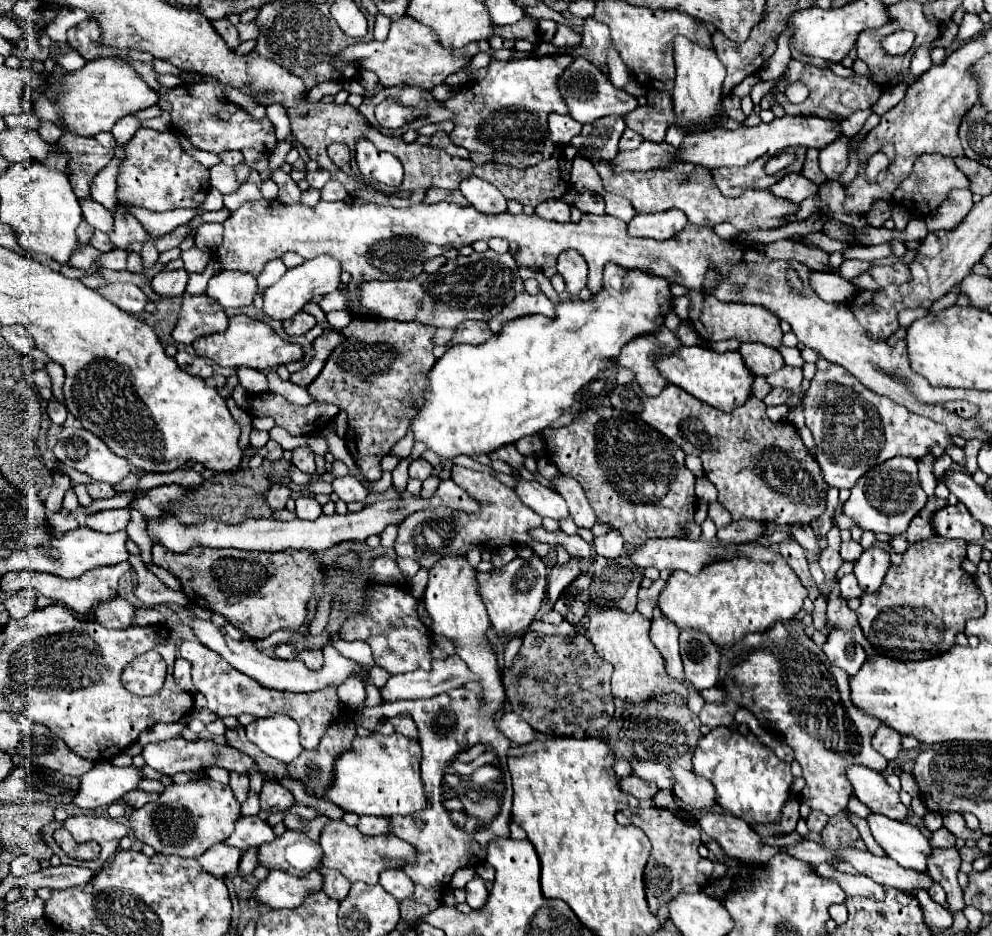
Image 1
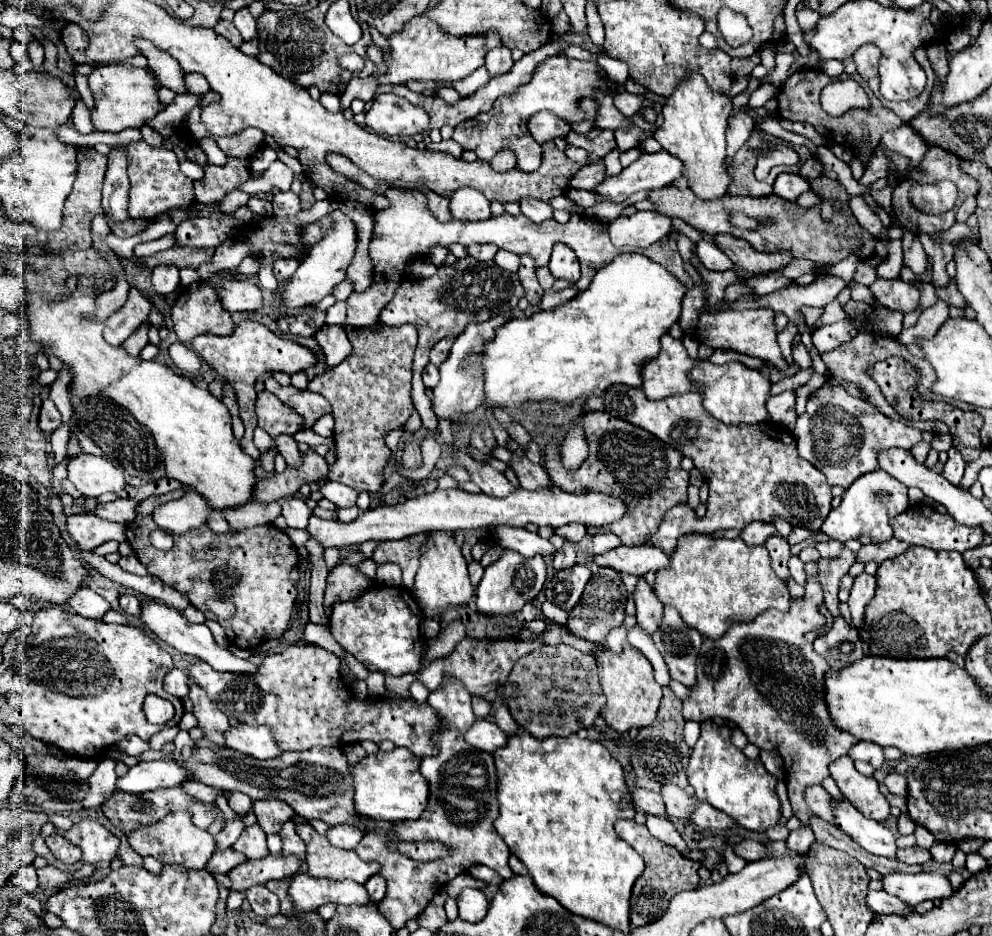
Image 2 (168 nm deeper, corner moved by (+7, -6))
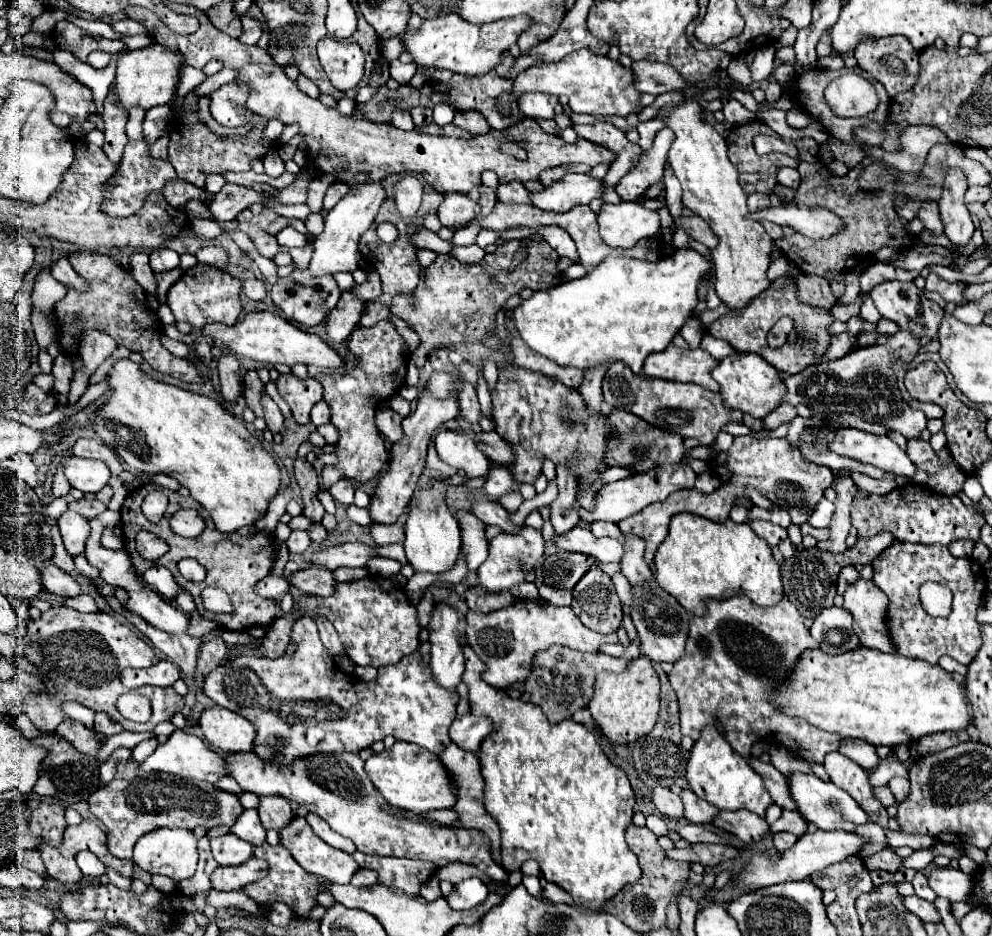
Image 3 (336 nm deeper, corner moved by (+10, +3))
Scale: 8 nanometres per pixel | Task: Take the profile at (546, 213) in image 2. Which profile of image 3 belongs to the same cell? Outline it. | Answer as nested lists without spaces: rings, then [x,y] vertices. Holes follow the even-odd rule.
[[[519,181],[499,183],[497,201],[501,201],[501,203],[527,203],[529,205],[529,191]]]

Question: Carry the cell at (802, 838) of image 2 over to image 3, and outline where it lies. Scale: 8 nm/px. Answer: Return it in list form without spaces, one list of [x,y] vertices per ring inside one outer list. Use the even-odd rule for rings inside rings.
[[[775,833],[773,835],[773,843],[775,843],[777,851],[787,851],[789,847],[793,847],[795,841],[797,841],[797,837],[791,833]]]

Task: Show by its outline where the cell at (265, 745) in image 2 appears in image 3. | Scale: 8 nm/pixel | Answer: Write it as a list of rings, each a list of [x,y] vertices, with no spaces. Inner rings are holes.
[[[213,705],[199,715],[199,727],[205,739],[223,753],[243,753],[253,749],[255,727],[241,715]]]

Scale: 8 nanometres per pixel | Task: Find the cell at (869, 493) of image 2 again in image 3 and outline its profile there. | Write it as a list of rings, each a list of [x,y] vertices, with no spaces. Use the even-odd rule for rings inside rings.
[[[821,499],[813,511],[813,515],[809,517],[809,525],[811,527],[829,527],[829,521],[833,517],[835,505],[829,503],[827,499]]]

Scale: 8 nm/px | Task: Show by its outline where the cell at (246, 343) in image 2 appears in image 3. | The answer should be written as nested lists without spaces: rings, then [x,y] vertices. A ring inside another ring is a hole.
[[[255,311],[255,313],[247,313],[243,321],[235,323],[235,325],[223,325],[223,323],[211,323],[205,325],[201,329],[203,335],[209,335],[215,343],[217,349],[231,349],[237,355],[255,359],[255,361],[267,361],[267,363],[283,363],[283,365],[317,365],[317,367],[341,367],[345,361],[343,357],[329,347],[325,341],[321,341],[321,337],[313,335],[313,333],[305,333],[301,329],[297,329],[295,325],[291,325],[289,321],[285,321],[283,317],[269,313],[269,311]]]

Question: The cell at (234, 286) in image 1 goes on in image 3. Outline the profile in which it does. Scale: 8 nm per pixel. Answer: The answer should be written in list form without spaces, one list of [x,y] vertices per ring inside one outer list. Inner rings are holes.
[[[247,279],[245,283],[243,283],[243,293],[249,297],[249,299],[253,299],[253,301],[261,301],[263,297],[265,297],[265,283],[263,281],[259,281],[259,279]]]

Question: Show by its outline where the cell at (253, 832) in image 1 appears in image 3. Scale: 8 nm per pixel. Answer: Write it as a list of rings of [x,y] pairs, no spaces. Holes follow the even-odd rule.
[[[245,809],[241,817],[235,821],[235,825],[231,827],[231,831],[251,845],[265,843],[265,829],[261,827],[257,809]]]

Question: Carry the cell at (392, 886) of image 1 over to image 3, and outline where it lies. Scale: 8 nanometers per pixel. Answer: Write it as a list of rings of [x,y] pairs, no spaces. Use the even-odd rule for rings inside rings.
[[[359,869],[359,871],[353,875],[351,883],[353,883],[355,887],[371,887],[371,885],[377,883],[377,873],[371,871],[371,869]]]

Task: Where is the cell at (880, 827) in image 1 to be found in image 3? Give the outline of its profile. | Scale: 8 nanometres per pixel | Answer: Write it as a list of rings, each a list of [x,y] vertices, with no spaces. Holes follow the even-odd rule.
[[[789,773],[787,785],[789,785],[797,811],[803,815],[805,821],[813,823],[821,831],[835,831],[835,829],[855,831],[857,825],[867,823],[867,813],[861,811],[859,803],[853,797],[849,797],[847,791],[835,787],[831,781],[825,783],[813,773]]]

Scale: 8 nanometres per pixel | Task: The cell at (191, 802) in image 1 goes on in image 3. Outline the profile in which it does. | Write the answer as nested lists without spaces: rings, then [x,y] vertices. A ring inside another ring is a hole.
[[[155,829],[137,841],[133,863],[149,875],[165,875],[175,881],[189,879],[197,867],[197,839],[193,831],[187,829]]]

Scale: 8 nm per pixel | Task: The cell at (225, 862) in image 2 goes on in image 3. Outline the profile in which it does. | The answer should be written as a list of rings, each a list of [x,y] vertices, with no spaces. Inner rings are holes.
[[[233,833],[211,839],[211,851],[219,865],[241,865],[253,855],[253,847]]]

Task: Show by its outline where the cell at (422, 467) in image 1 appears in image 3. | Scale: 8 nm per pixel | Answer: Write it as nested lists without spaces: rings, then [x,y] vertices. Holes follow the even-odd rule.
[[[377,409],[375,411],[375,423],[377,423],[377,429],[381,431],[381,435],[385,437],[385,439],[389,439],[391,443],[395,443],[395,441],[399,441],[403,435],[403,431],[401,431],[401,421],[403,421],[403,417],[401,415],[397,415],[393,409]]]

